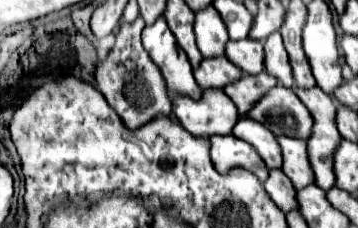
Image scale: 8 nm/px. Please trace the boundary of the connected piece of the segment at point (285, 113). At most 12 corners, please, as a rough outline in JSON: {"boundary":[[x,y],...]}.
{"boundary":[[276,85],[248,117],[274,135],[310,137],[314,119],[290,87]]}

